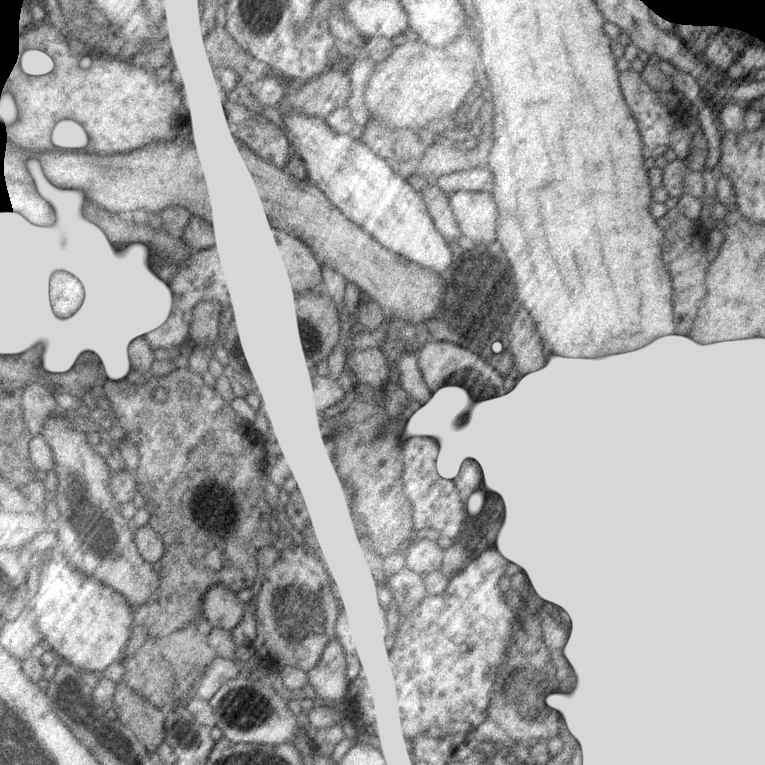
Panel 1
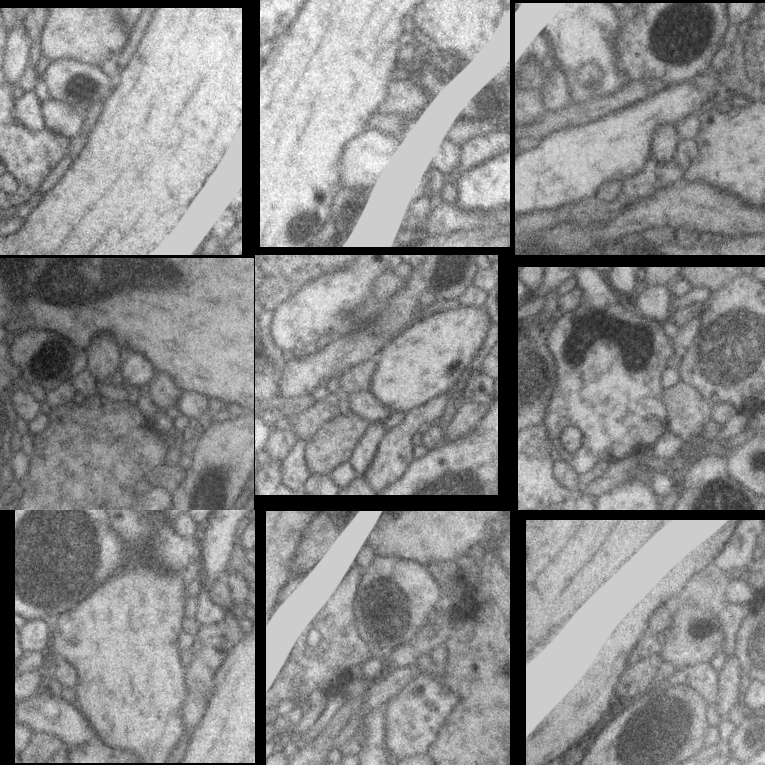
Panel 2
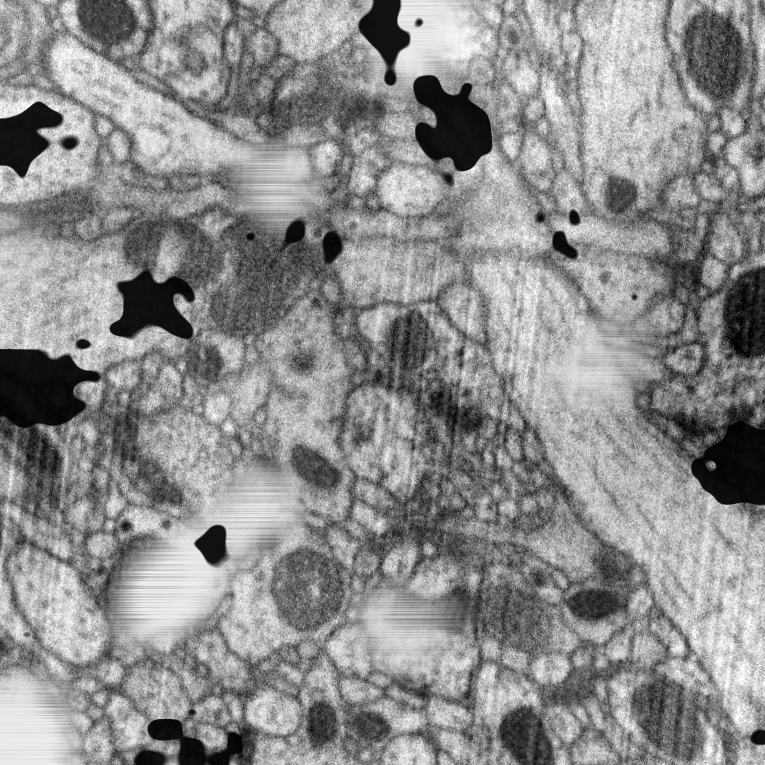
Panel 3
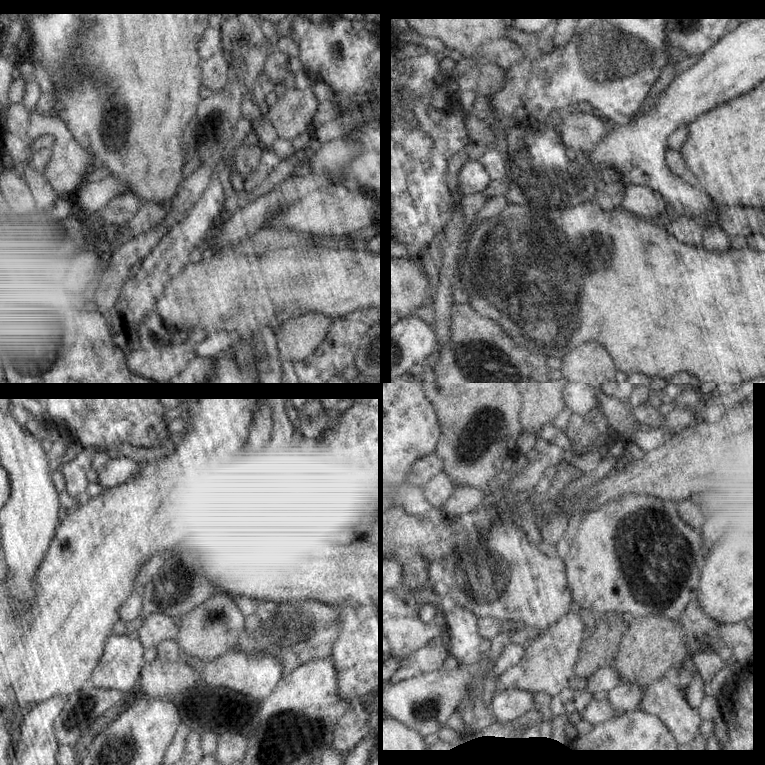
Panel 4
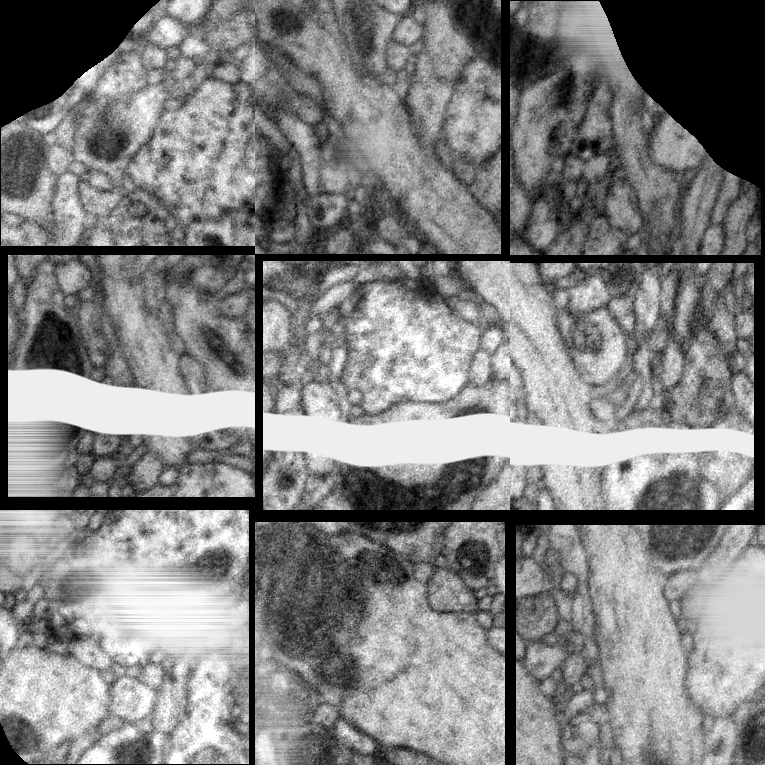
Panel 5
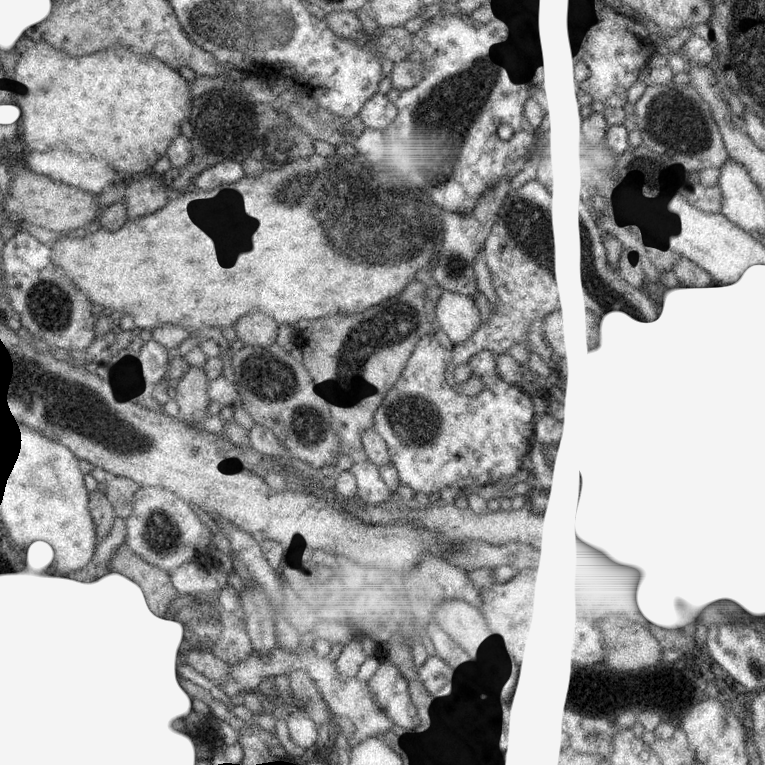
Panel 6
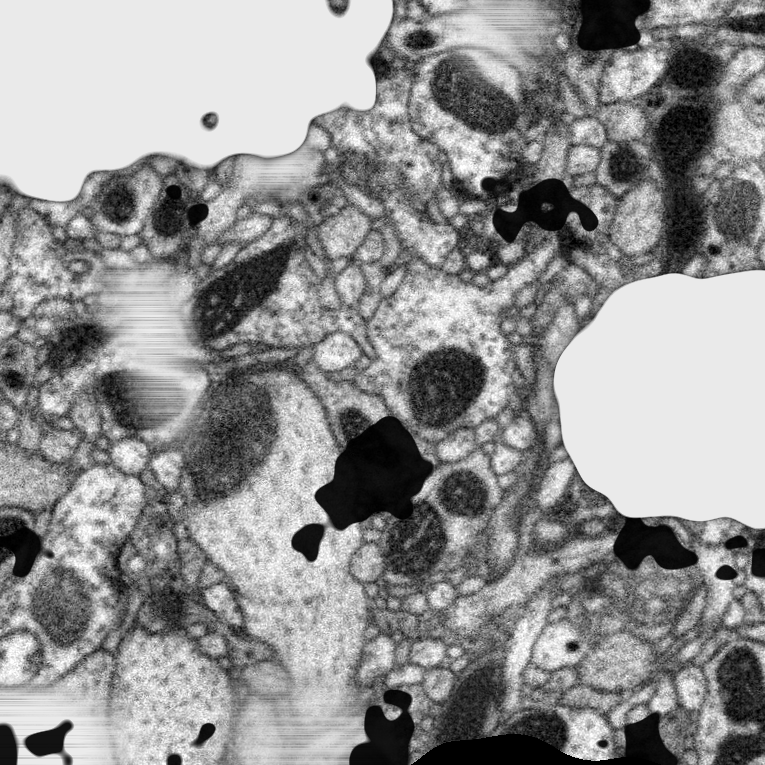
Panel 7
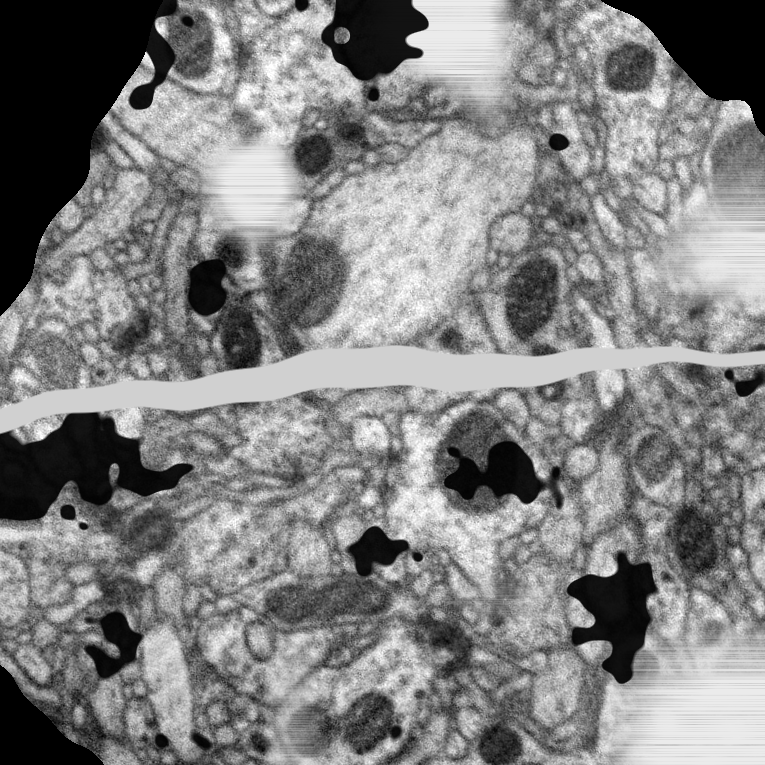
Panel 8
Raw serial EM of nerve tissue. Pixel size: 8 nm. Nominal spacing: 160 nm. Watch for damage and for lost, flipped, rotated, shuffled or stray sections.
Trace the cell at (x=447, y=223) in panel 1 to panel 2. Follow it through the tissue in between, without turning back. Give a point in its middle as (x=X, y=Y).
(x=481, y=148)

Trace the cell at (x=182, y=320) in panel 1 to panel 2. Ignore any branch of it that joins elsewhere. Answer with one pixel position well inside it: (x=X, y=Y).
(x=137, y=372)

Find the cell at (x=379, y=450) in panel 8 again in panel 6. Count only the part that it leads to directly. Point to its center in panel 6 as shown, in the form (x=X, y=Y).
(x=457, y=317)

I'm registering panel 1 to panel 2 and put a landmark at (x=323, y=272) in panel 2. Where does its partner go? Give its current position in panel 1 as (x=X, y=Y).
(x=189, y=534)

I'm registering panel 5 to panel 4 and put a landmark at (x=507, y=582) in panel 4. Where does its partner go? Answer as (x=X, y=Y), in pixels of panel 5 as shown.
(x=598, y=352)

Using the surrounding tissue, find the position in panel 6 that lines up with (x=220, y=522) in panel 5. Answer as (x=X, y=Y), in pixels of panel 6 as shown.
(x=451, y=192)

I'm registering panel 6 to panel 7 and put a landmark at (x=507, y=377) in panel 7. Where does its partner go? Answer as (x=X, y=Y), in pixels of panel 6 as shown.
(x=422, y=491)

